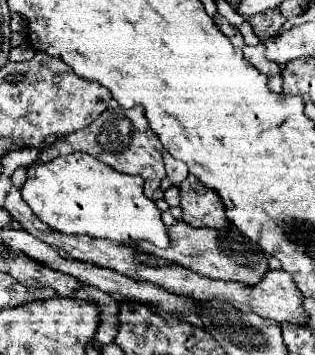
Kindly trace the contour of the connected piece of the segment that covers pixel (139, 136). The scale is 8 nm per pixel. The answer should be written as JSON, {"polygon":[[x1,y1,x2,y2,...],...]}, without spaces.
{"polygon":[[110,107,110,109,106,109,94,123,90,123,82,131,64,135,64,139,58,139,56,145,52,145,50,149,44,149,40,153,40,161,48,163,60,155,70,155,74,151,88,153,94,159,110,165,112,169,116,169,120,173,140,175,144,179,144,193,148,199,158,201,164,197,164,191,160,189,160,181,166,177,164,161,162,161,162,143,160,143,160,139,156,139,156,133,150,129,142,107,134,107,134,109]]}

